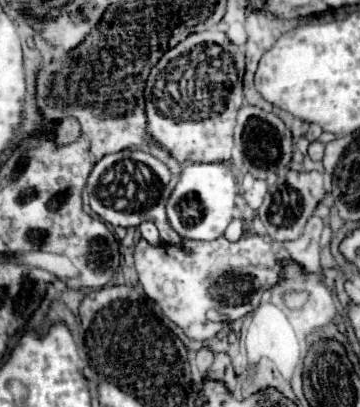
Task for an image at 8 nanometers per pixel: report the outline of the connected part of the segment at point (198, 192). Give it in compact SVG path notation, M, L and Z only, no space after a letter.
M193 163L187 165L179 183L167 201L167 217L171 227L183 237L193 241L213 241L221 237L233 219L235 209L235 179L225 163Z

